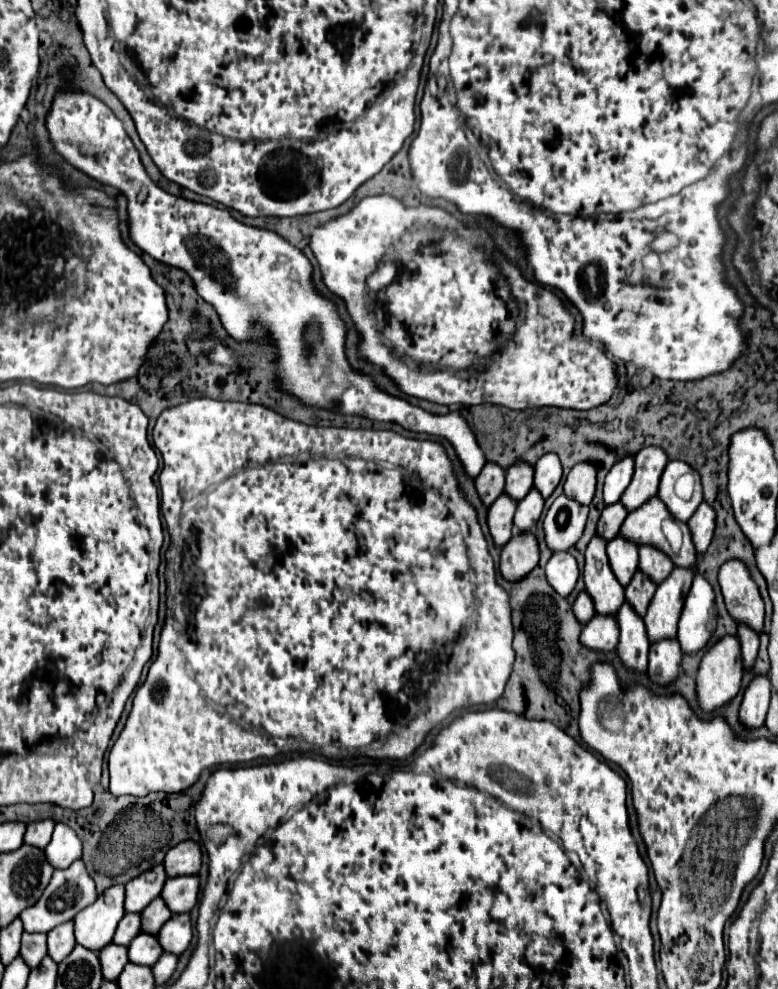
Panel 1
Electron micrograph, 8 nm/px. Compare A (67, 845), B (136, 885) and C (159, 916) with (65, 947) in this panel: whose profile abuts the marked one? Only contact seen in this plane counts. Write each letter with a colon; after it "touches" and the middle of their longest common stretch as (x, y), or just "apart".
A: apart
B: apart
C: apart

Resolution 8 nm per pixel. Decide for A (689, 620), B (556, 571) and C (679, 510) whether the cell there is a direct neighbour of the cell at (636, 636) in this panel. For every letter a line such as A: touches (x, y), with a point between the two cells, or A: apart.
A: apart
B: apart
C: apart

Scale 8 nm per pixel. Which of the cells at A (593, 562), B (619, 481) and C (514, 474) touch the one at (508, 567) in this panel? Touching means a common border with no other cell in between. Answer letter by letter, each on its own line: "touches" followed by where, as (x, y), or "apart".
A: apart
B: apart
C: apart

